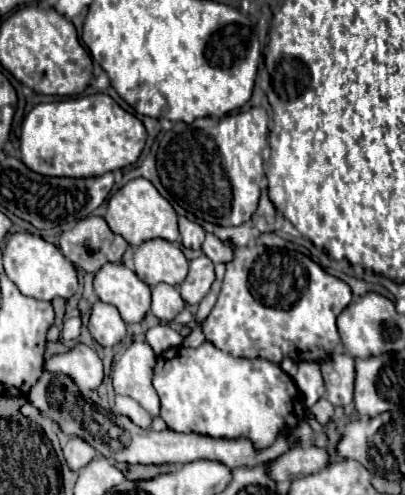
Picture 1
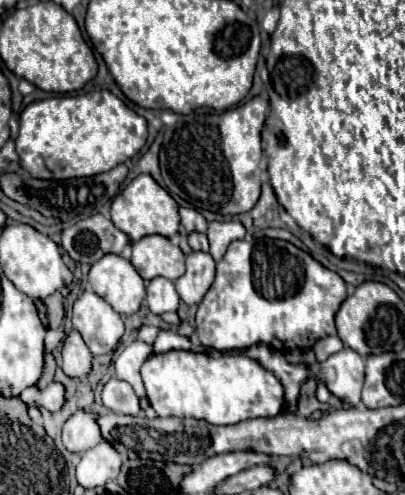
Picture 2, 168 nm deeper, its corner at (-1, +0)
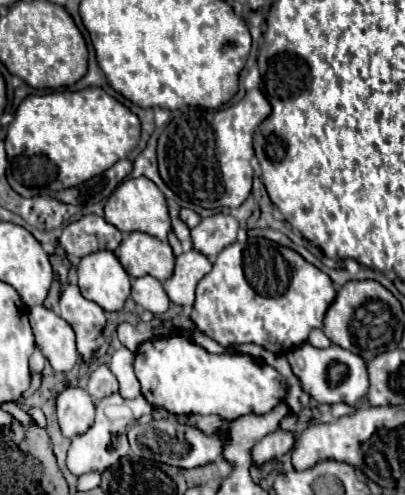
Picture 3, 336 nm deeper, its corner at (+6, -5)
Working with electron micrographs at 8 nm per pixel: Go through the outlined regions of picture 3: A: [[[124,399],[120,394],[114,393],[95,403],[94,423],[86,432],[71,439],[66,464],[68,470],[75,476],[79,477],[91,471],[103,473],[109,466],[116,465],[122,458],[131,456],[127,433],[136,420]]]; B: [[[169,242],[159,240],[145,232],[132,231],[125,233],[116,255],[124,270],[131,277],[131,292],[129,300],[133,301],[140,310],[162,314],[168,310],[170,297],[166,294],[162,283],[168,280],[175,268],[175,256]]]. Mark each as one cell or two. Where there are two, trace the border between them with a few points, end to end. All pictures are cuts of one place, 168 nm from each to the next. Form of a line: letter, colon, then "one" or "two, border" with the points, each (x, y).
A: one
B: two, border (131, 279), (148, 274), (153, 275), (161, 283)

